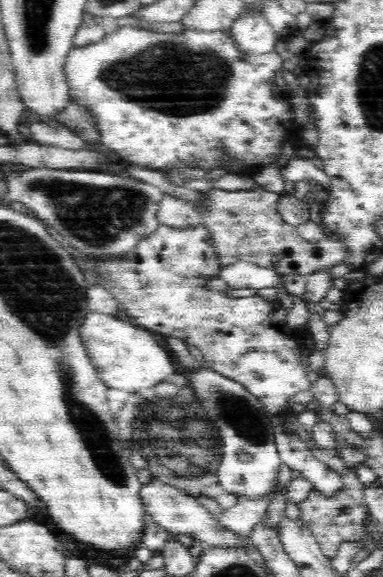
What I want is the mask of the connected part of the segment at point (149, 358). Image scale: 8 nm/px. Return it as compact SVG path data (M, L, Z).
M89 312L79 331L82 345L85 346L94 368L98 370L100 380L108 388L136 393L142 388L152 388L159 382L166 381L168 376L176 372L166 346L160 346L156 336L140 326L130 326L124 320Z

